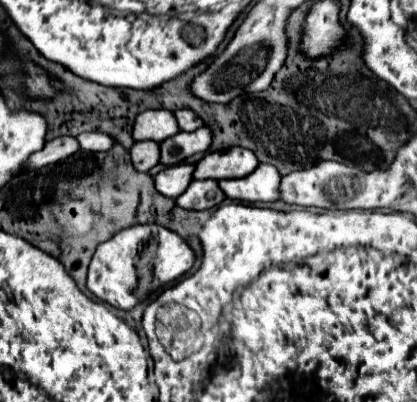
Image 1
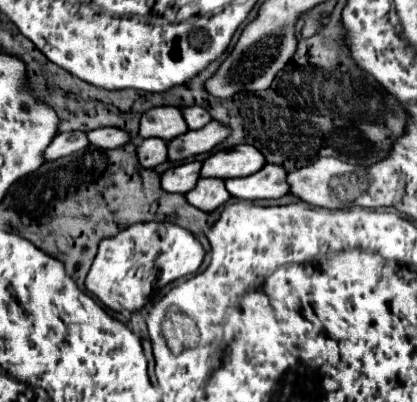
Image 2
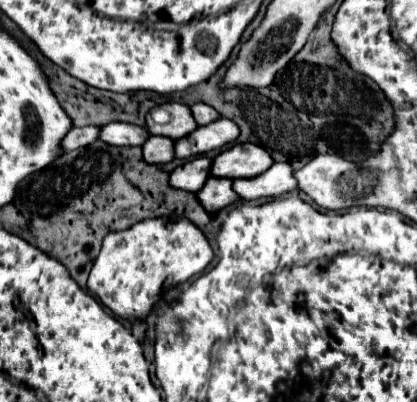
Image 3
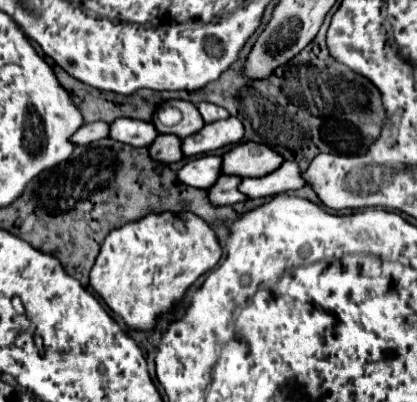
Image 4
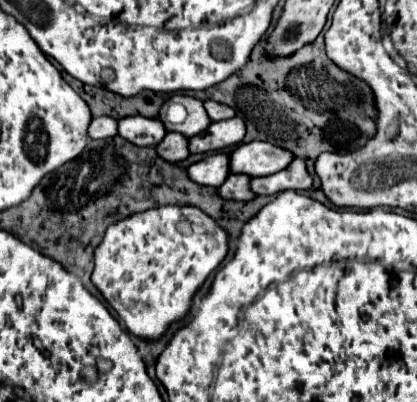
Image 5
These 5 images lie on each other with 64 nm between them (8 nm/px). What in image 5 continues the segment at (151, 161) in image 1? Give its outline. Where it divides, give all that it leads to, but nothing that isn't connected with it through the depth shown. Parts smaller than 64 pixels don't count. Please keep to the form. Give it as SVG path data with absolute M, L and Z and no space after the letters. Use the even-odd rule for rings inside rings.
M168 132L168 136L164 136L164 140L160 142L160 146L156 146L156 150L168 162L180 162L190 156L188 138L180 132Z

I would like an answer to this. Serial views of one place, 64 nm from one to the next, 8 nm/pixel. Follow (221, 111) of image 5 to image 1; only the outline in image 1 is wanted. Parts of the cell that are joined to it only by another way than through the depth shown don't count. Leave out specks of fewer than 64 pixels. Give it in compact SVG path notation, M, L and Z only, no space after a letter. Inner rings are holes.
M190 108L176 110L176 118L178 118L178 124L184 132L192 132L192 130L198 130L200 126L204 126L204 120Z

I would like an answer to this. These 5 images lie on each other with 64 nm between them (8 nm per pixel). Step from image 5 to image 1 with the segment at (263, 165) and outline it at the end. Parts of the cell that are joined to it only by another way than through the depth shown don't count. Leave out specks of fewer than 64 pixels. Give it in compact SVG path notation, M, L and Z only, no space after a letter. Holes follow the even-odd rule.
M234 146L228 150L220 150L220 152L208 152L196 164L194 178L196 180L242 178L242 176L248 176L250 172L254 172L258 168L258 164L260 162L256 160L256 154L252 150Z

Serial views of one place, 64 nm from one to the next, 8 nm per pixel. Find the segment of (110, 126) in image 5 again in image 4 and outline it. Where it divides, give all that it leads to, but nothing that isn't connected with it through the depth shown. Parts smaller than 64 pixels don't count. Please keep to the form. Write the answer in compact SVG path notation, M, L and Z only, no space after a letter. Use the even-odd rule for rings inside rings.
M96 120L96 122L84 124L84 128L80 128L80 132L76 132L76 136L72 136L72 142L74 144L90 144L90 142L108 138L108 134L110 134L110 124Z

